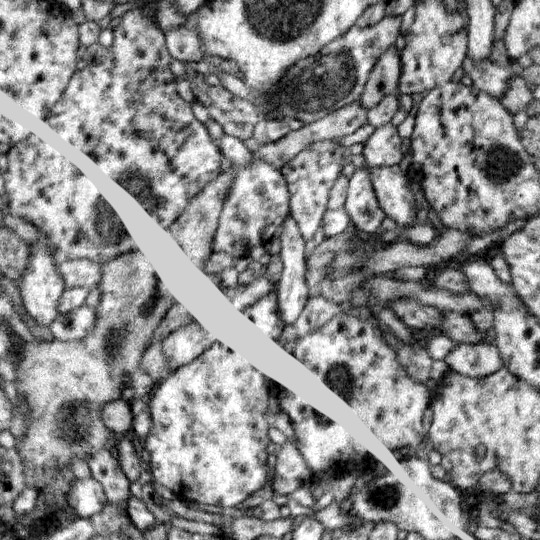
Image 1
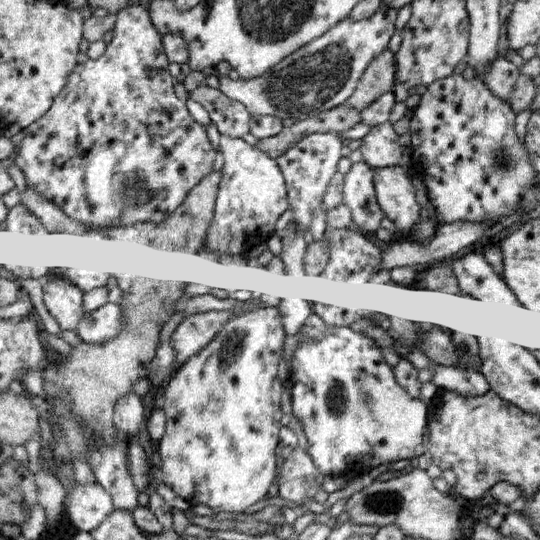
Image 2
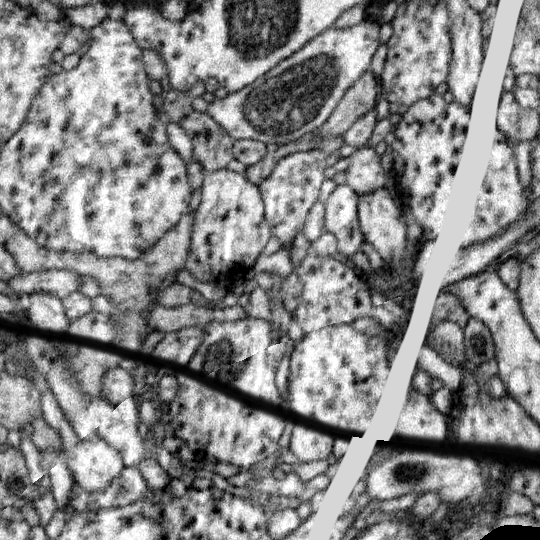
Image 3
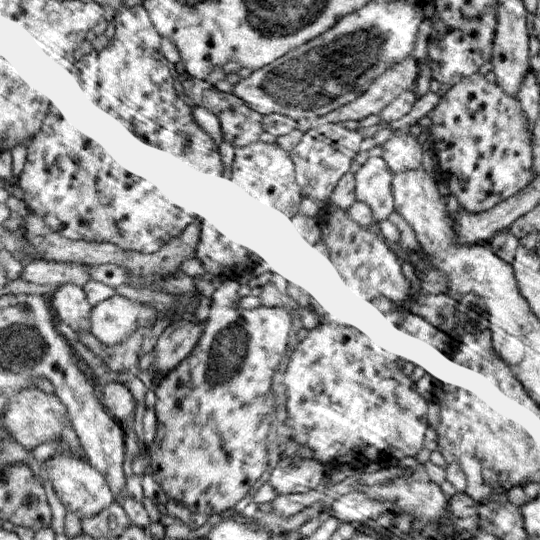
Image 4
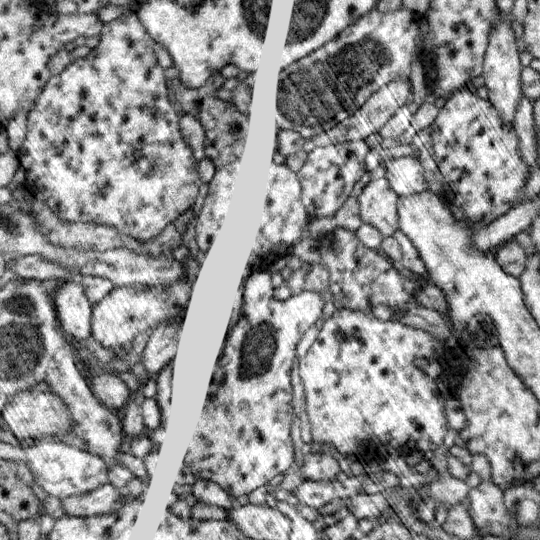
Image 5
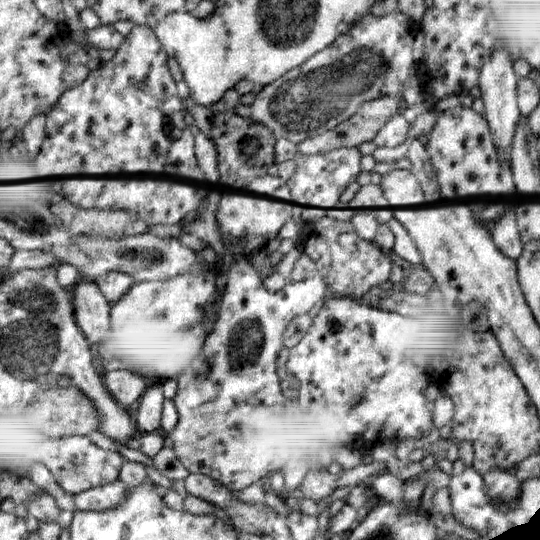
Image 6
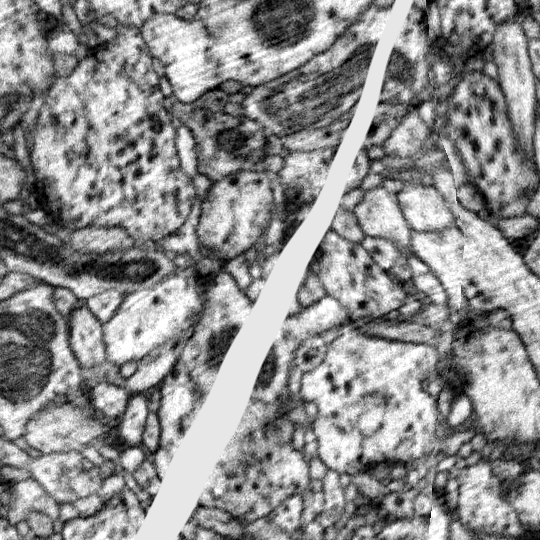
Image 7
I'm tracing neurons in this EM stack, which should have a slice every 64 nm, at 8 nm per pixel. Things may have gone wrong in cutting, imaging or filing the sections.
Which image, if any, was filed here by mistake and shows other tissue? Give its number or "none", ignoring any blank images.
none

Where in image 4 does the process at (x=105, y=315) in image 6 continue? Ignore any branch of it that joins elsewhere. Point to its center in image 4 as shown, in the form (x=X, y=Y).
(x=73, y=306)

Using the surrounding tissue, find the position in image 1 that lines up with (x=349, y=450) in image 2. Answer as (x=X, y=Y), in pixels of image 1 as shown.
(x=346, y=447)

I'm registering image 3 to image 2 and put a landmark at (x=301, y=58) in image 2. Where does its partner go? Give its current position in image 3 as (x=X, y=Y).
(x=283, y=72)

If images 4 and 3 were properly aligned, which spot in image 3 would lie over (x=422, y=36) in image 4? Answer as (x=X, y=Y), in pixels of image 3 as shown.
(x=383, y=57)

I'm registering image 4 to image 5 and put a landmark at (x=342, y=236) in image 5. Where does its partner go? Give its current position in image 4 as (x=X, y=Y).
(x=340, y=213)

